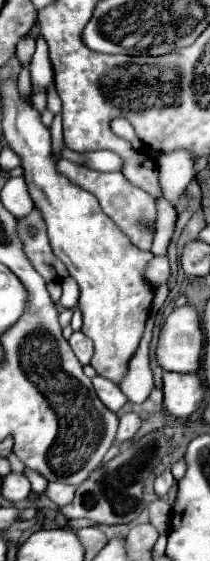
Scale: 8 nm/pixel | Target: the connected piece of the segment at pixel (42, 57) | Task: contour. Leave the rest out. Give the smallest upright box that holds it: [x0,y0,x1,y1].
[31,22,53,88]

